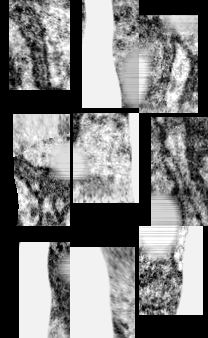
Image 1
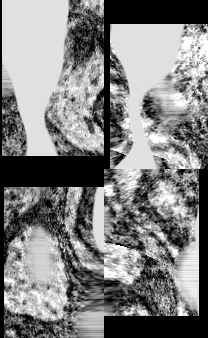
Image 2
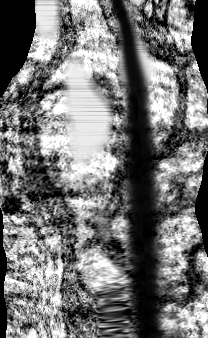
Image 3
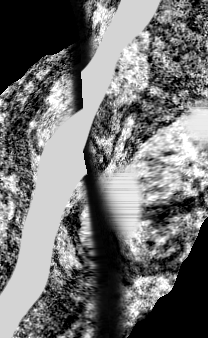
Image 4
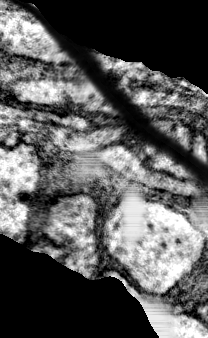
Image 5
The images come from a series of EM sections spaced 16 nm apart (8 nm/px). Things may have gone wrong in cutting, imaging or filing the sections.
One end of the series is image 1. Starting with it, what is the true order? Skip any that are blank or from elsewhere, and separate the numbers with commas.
1, 2, 4, 5, 3

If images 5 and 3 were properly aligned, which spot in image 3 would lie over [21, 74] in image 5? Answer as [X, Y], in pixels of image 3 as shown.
[76, 287]

